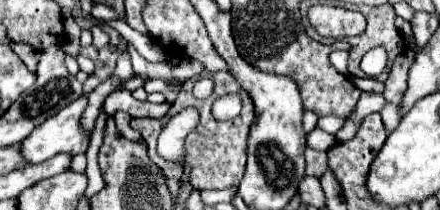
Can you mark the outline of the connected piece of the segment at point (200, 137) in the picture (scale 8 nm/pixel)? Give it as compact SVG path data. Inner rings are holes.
M202 72L202 74L194 76L194 78L188 78L188 80L182 84L180 94L178 94L178 98L174 100L174 104L172 104L172 108L170 108L170 112L168 112L166 116L162 116L162 118L134 118L134 120L130 122L130 126L132 126L134 130L138 130L138 132L146 138L146 142L148 142L148 146L150 146L150 158L154 160L154 164L158 164L158 166L166 172L166 176L170 176L170 178L180 178L180 176L182 176L180 164L166 162L164 158L160 158L160 156L156 154L156 138L158 138L158 134L162 132L162 128L168 124L168 120L170 120L172 116L176 116L180 110L192 106L192 108L196 108L196 110L200 112L200 122L198 122L198 126L186 136L186 150L188 150L188 160L186 160L186 162L192 166L192 172L190 172L190 176L188 176L186 180L192 184L194 190L210 190L210 188L230 188L230 186L238 186L238 182L242 180L242 174L244 174L244 164L246 164L246 138L248 138L248 130L250 130L252 120L254 120L254 106L252 106L250 96L248 96L244 90L236 90L238 84L236 84L230 76L228 76L228 78L226 78L226 76L228 76L226 72L216 72L216 74ZM200 78L212 78L212 82L214 82L214 94L212 94L210 98L206 98L206 100L196 100L196 98L192 96L192 86L194 86L194 82L200 80ZM234 90L236 90L236 94L240 94L240 98L242 98L242 112L240 112L236 118L232 118L232 120L214 120L214 118L210 118L210 106L212 106L212 102L214 102L216 98L220 98L222 94L230 94L230 92L234 92Z

